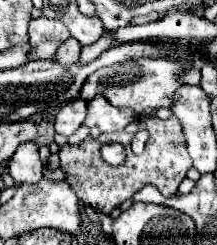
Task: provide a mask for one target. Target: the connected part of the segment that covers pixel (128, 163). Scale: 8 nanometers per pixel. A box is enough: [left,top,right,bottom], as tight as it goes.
[59,117,191,215]

